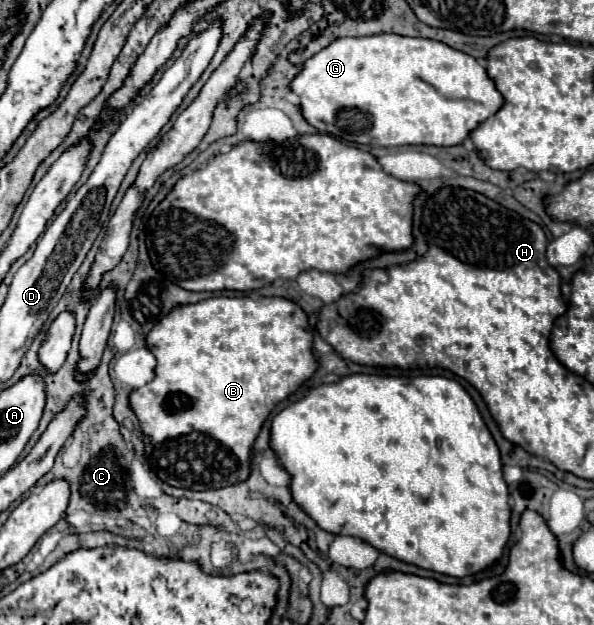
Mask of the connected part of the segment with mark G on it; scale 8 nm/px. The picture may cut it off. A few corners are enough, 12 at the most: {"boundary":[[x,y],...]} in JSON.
{"boundary":[[333,41],[291,89],[319,133],[461,145],[505,103],[471,55]]}

